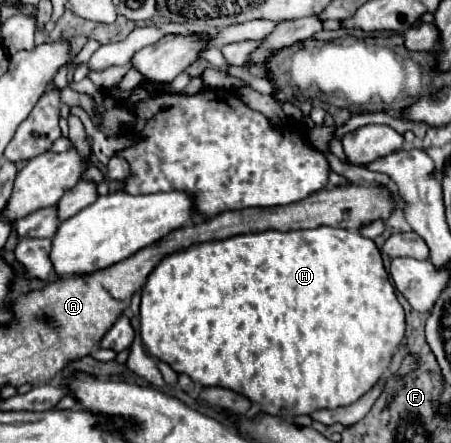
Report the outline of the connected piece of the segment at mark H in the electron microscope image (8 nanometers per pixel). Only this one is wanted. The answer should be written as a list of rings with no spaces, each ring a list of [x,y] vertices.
[[[319,226],[313,230],[291,230],[291,232],[253,232],[253,234],[237,234],[227,240],[213,240],[203,244],[193,244],[191,248],[173,252],[165,256],[143,286],[141,296],[141,310],[139,310],[139,334],[147,350],[167,362],[175,372],[187,374],[193,382],[203,386],[221,386],[235,392],[241,392],[253,402],[261,402],[265,412],[287,416],[287,414],[313,414],[323,408],[337,408],[347,406],[359,400],[359,396],[367,394],[377,380],[383,376],[391,362],[391,348],[397,348],[405,334],[405,312],[395,296],[395,288],[391,278],[383,266],[379,248],[373,240],[361,236],[355,230],[343,228],[329,228]]]

